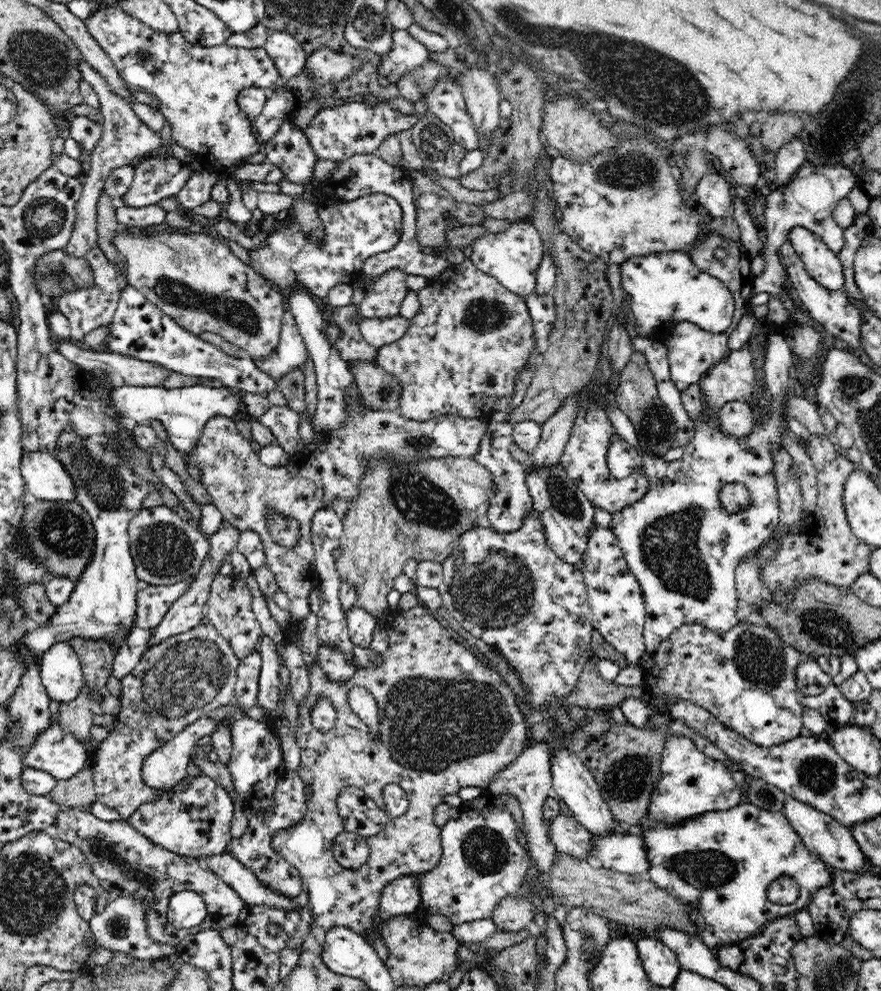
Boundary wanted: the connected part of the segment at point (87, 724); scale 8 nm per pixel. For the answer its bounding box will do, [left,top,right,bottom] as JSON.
[58,686,95,741]

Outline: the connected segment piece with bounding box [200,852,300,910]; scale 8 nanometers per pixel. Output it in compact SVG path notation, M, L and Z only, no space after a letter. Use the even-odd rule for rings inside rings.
M229 852L201 858L200 861L206 869L214 871L226 884L230 885L247 906L266 904L288 910L300 909L295 898L274 892Z

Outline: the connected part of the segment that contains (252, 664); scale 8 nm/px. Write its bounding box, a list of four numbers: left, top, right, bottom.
[234,650,261,711]

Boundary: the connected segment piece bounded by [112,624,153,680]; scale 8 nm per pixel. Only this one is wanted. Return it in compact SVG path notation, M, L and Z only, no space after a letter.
M134 624L123 646L119 648L112 663L112 675L119 680L124 678L140 662L146 644L152 638L153 629L142 629Z

